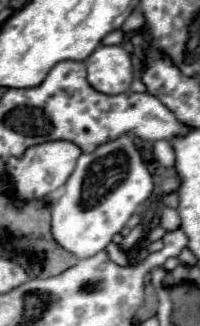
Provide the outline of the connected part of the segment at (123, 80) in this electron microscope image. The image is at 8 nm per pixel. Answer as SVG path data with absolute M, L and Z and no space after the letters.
M99 46L87 60L87 80L103 94L129 92L133 82L133 62L123 46Z

